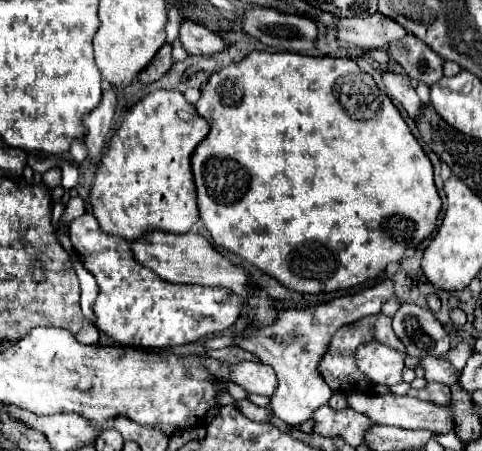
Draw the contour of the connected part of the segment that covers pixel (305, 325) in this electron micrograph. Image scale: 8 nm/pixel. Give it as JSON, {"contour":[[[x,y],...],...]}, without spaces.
{"contour":[[[385,280],[373,288],[339,296],[325,304],[281,310],[273,326],[267,326],[257,332],[245,330],[243,334],[235,336],[237,346],[255,354],[263,364],[273,366],[273,370],[277,372],[277,388],[275,394],[271,396],[271,410],[279,420],[287,424],[303,424],[305,420],[311,418],[317,406],[329,402],[333,390],[319,376],[317,366],[325,356],[325,350],[329,348],[335,330],[347,326],[349,322],[357,322],[365,316],[379,314],[383,302],[387,302],[391,296],[393,296],[393,282]]]}

